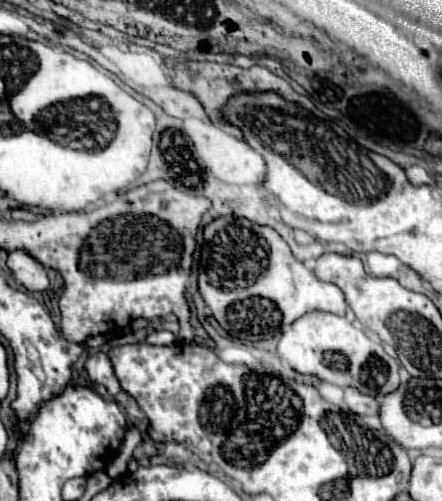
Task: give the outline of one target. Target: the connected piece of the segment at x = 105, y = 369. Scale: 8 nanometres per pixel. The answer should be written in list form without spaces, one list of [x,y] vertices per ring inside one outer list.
[[[106,353],[92,355],[90,361],[86,363],[86,369],[88,369],[90,379],[94,383],[98,383],[98,385],[104,385],[110,395],[116,395],[120,391],[120,383],[118,383],[118,379],[114,375],[114,367],[112,367]]]

